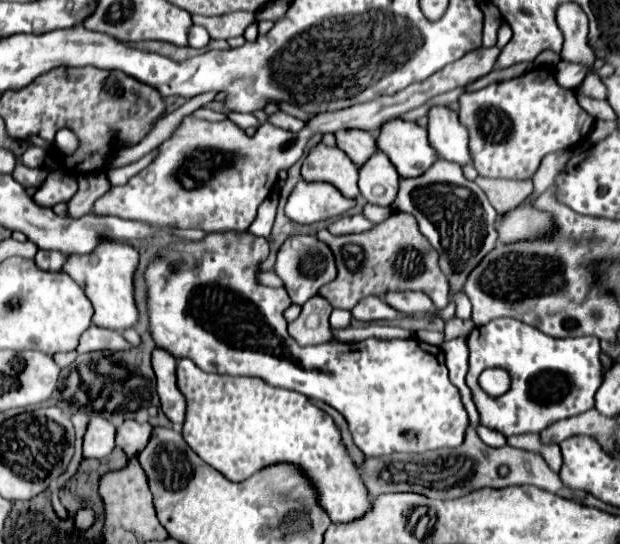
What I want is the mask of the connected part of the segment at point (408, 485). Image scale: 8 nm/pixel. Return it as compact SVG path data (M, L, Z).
M469 426L465 432L465 440L459 448L445 448L425 454L393 454L383 458L365 458L365 462L357 464L357 468L363 484L367 484L371 500L385 492L417 492L417 494L425 494L427 498L445 500L445 498L465 496L471 490L479 490L485 486L505 488L513 484L533 484L547 492L567 496L579 502L583 502L587 496L585 492L573 492L569 488L563 492L565 488L563 482L553 470L549 470L547 462L539 454L511 448L509 444L501 448L491 448L483 444L475 428Z

